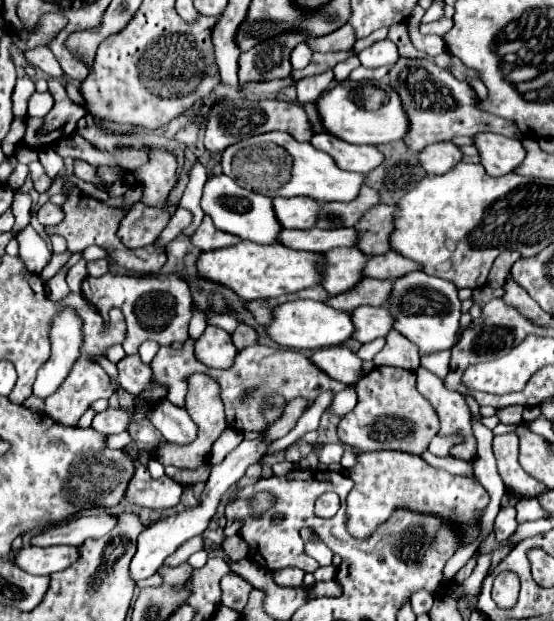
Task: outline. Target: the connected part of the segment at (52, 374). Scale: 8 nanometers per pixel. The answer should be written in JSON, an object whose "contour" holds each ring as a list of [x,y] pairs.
{"contour":[[[61,311],[51,329],[51,359],[39,369],[33,395],[45,399],[63,383],[67,371],[79,357],[81,319],[71,311]]]}

